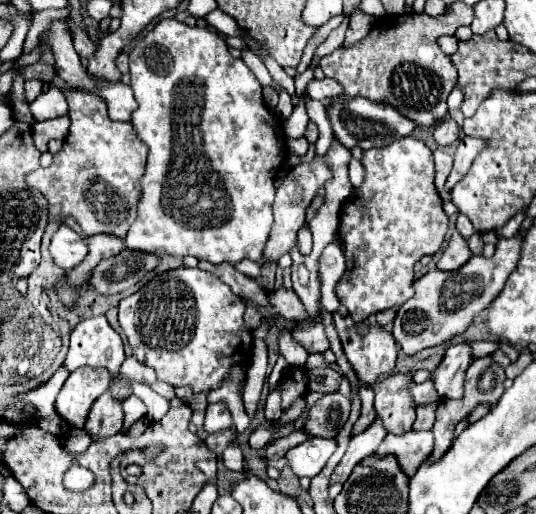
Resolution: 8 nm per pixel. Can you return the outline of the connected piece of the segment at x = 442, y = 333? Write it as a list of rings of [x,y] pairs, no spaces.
[[[498,236],[496,252],[492,258],[482,258],[474,254],[462,268],[454,272],[430,270],[420,280],[416,280],[412,284],[414,296],[398,308],[392,328],[392,334],[402,352],[416,354],[424,348],[448,342],[456,334],[462,334],[472,324],[474,316],[480,314],[492,302],[492,298],[502,292],[508,276],[516,268],[516,260],[520,258],[520,240],[520,236]]]

